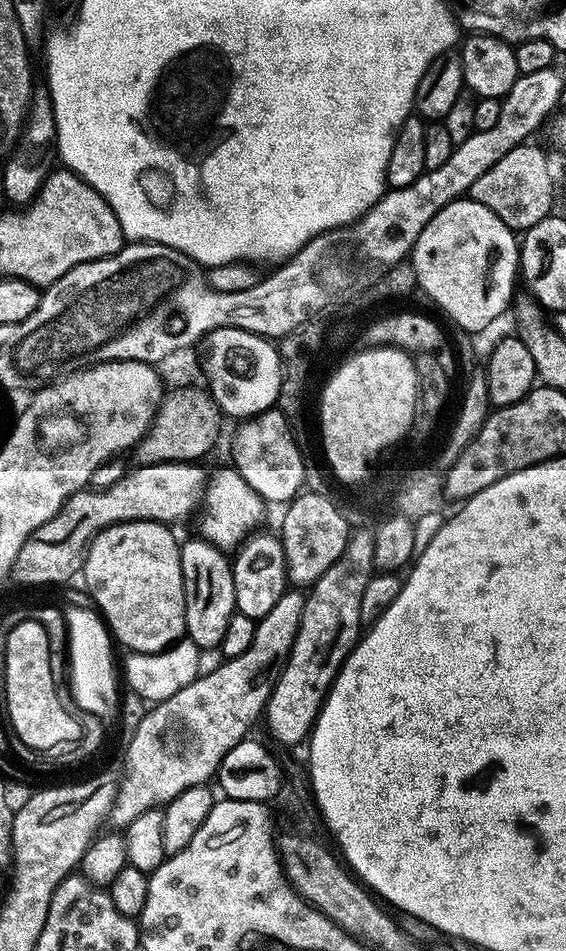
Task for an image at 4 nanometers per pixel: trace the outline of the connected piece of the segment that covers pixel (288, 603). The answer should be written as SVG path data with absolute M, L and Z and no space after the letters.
M284 591L282 598L274 602L274 607L261 620L256 621L254 642L250 650L246 650L246 654L225 659L220 662L224 664L210 669L209 672L207 669L197 676L194 682L182 686L178 694L153 703L149 707L152 709L135 721L137 729L126 744L128 753L124 756L124 777L123 774L119 777L119 788L110 813L110 824L112 822L116 827L113 829L127 829L128 825L134 822L134 818L146 814L151 808L163 809L165 804L178 798L182 790L190 790L199 784L207 785L215 777L222 758L226 758L228 751L251 733L248 731L251 730L252 723L259 716L261 719L265 715L270 694L282 674L284 663L288 661L288 655L294 646L294 638L298 634L304 598L303 591Z

